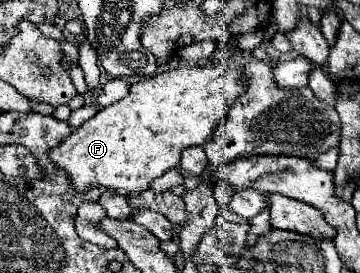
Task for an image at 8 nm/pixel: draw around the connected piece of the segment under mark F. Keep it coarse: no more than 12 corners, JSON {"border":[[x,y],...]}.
{"border":[[226,62],[170,68],[50,160],[78,192],[140,194],[244,92]]}

